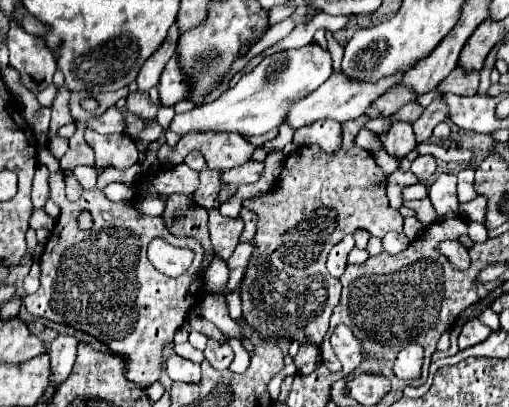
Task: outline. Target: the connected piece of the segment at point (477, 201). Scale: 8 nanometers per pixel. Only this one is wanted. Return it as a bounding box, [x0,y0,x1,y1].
[460,196,486,224]

